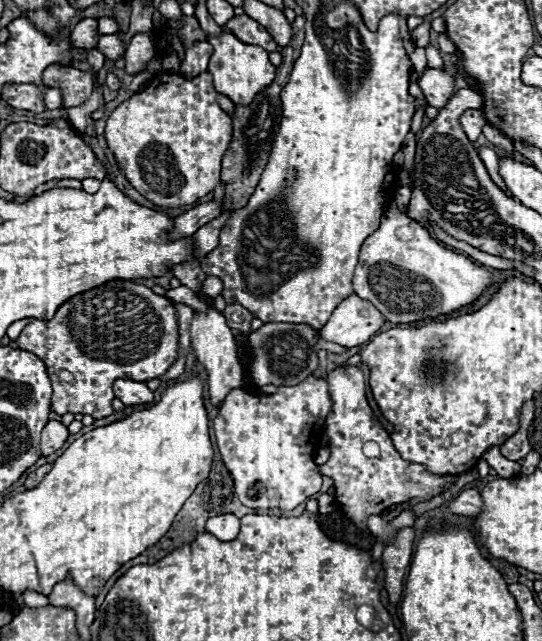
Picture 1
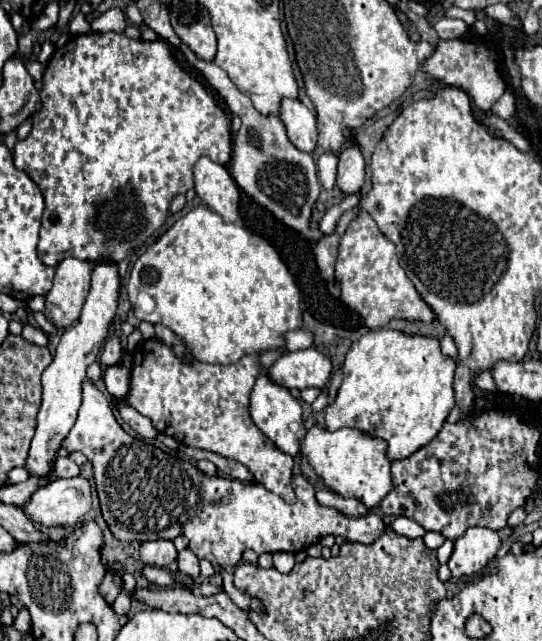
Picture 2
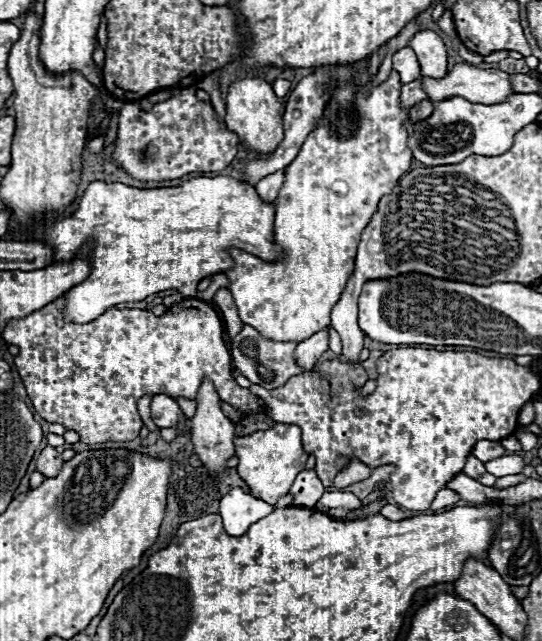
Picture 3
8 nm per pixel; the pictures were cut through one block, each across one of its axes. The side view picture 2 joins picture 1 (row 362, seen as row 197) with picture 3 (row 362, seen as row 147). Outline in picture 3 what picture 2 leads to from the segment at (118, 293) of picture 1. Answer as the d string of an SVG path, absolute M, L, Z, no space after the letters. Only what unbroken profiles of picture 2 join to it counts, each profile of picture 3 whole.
M58 298L52 304L44 306L40 312L32 312L32 316L8 324L8 328L4 330L4 340L20 348L20 354L14 358L14 362L36 412L48 422L58 422L68 430L78 432L80 442L130 442L138 438L144 426L138 414L138 400L142 396L170 394L174 398L194 400L204 380L210 380L218 390L220 400L240 410L242 418L268 412L268 406L262 398L236 384L230 366L230 350L226 348L222 338L222 320L208 302L198 298L184 298L182 302L174 304L164 316L154 316L146 310L108 308L96 320L86 324L66 322L64 310L66 298Z

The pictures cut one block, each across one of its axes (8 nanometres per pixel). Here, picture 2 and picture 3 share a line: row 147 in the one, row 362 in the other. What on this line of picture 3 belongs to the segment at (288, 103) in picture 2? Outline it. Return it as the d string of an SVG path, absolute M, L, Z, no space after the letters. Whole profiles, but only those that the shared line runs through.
M320 330L314 336L310 336L308 340L300 342L294 350L294 360L300 368L304 370L312 370L314 364L318 362L318 358L328 350L328 330Z

